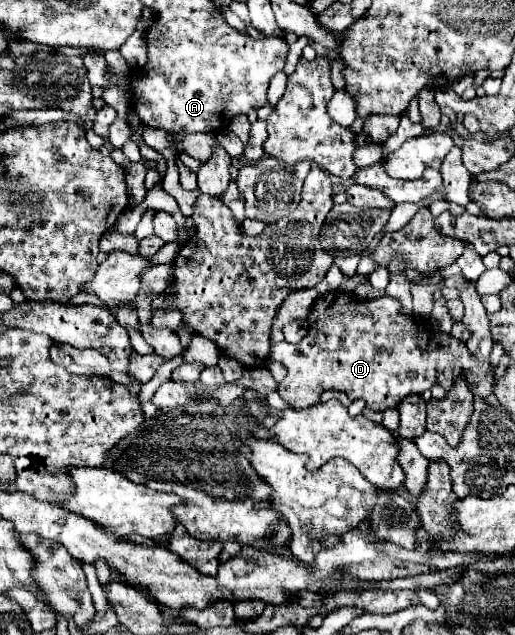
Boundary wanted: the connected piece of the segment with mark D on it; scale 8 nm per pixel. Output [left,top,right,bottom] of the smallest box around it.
[271,292,493,410]

